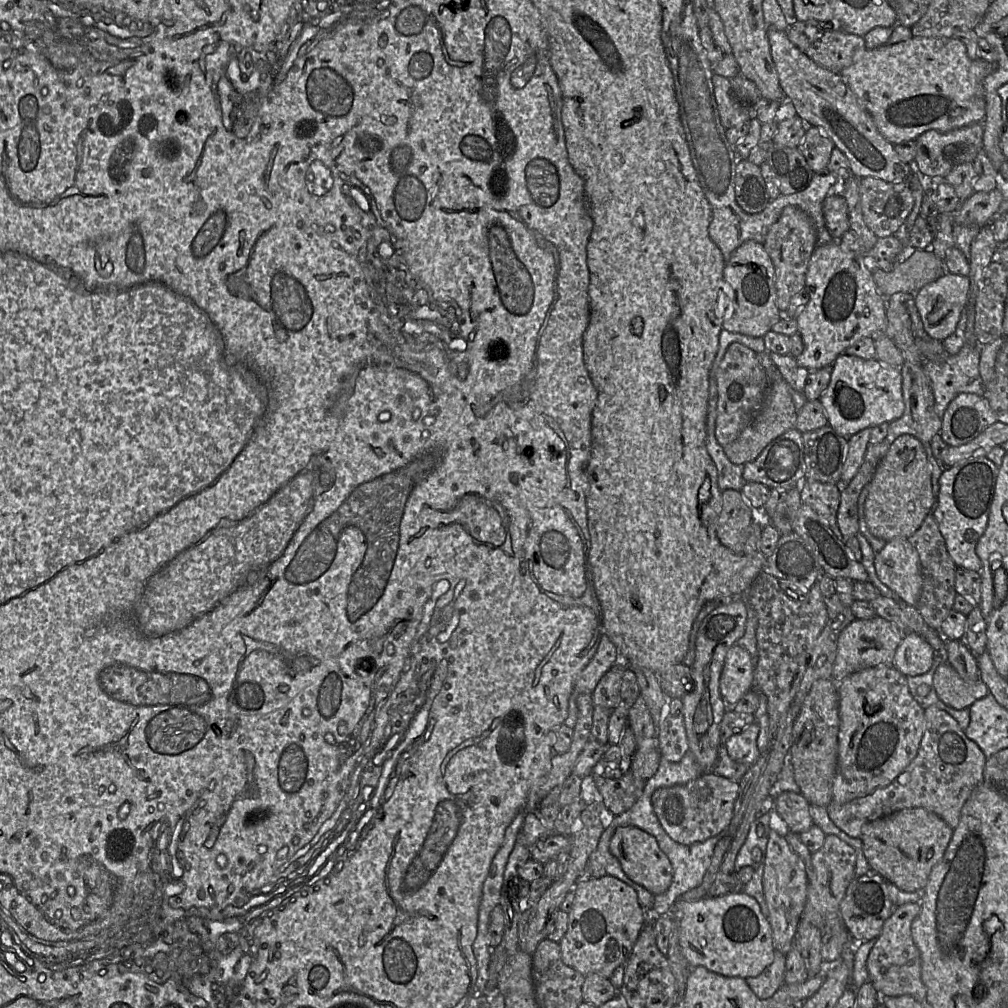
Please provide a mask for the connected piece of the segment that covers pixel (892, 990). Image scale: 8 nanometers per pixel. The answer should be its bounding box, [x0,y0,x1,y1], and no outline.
[867,902,927,1002]

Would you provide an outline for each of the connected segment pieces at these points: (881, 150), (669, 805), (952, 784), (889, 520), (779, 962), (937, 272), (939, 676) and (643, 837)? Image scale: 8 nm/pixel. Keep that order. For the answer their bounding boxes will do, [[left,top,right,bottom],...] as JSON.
[[767,28,916,182],[651,773,739,845],[826,706,987,838],[864,434,933,542],[744,950,787,999],[872,249,946,297],[933,662,989,710],[609,826,673,895]]

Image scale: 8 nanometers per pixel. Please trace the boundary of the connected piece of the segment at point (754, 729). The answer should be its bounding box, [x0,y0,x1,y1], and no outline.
[725,722,760,766]

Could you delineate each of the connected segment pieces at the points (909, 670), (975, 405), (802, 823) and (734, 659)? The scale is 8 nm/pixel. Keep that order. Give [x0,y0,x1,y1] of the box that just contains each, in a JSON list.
[[893,632,933,676],[941,393,997,446],[773,791,813,834],[720,645,754,706]]

